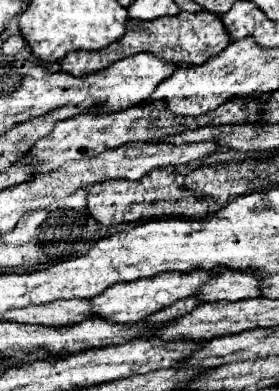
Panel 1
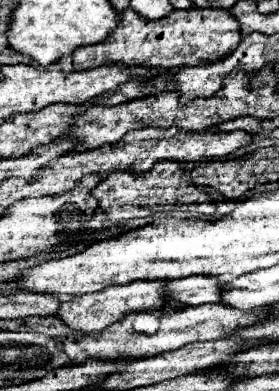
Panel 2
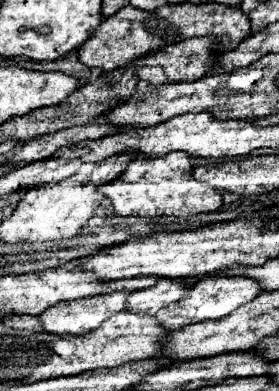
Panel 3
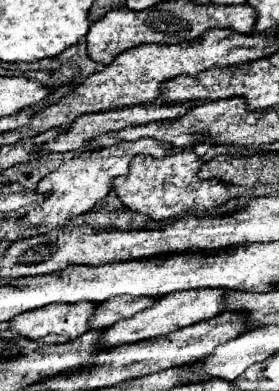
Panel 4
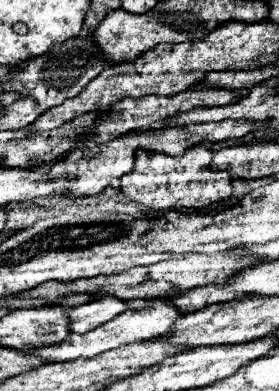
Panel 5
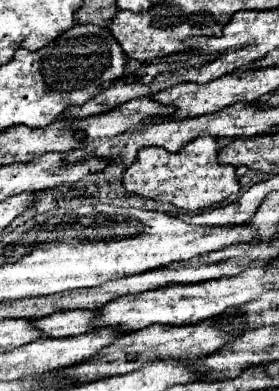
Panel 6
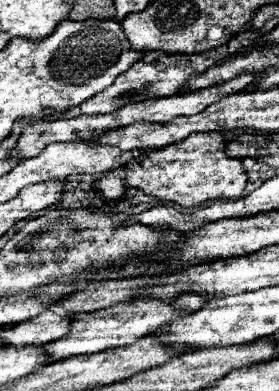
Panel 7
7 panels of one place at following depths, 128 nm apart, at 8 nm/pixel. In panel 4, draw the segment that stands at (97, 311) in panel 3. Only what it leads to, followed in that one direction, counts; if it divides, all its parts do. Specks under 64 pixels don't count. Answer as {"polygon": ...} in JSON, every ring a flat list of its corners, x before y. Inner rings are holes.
{"polygon":[[94,302,48,304,48,308,38,308,36,312,16,316,16,320,10,322,10,328,20,336,40,340,44,344,62,344,88,332,88,322,94,312]]}

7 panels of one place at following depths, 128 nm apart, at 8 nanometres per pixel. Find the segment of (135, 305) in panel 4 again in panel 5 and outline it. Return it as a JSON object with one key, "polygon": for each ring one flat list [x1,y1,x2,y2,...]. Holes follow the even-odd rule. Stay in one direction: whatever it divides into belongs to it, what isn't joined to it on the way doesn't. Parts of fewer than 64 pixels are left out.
{"polygon":[[104,296,104,298,96,298,92,302,86,302,82,306,74,306,72,308,72,332,76,334,84,334,90,332,106,322,110,322,112,318,116,318,118,314,128,310,128,302,120,300,116,296]]}

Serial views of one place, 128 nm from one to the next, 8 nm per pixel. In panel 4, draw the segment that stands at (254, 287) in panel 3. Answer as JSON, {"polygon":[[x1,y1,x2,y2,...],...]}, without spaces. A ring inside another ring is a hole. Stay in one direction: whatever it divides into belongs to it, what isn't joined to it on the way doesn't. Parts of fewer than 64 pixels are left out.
{"polygon":[[202,288,202,290,188,290,188,292,172,292,164,298,160,298,152,308,140,312,140,316,132,316,128,320,122,320,122,322,116,322,116,324,108,326,104,336,100,338,100,344,108,344,108,348,112,348,112,346,118,346,118,344,150,340,150,338,170,334,178,328,196,324,200,320,214,318,220,312,224,312,228,292,230,290,226,290,226,288]]}

